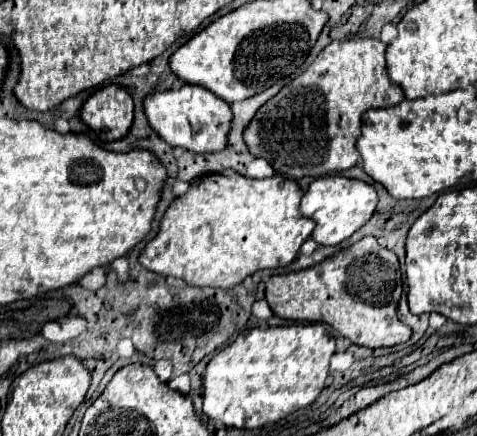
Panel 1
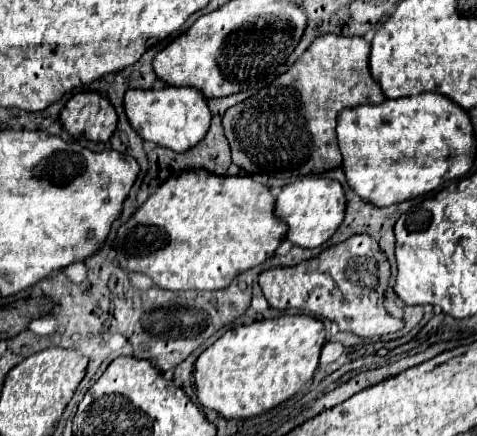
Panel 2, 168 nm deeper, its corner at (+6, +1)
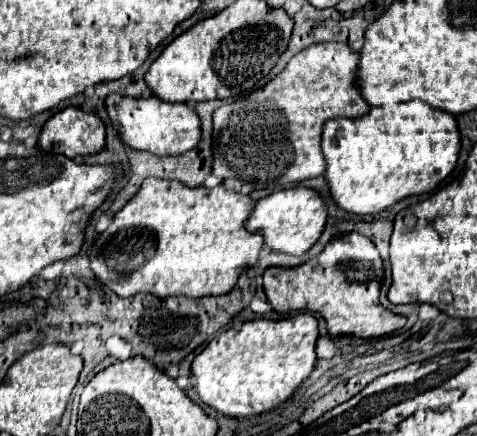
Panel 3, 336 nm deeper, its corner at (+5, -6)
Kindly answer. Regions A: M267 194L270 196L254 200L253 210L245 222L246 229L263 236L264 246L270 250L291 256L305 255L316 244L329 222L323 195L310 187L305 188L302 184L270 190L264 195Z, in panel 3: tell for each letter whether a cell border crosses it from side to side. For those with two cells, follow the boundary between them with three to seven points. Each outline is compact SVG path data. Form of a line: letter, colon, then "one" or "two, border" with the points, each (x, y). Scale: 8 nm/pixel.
A: one

